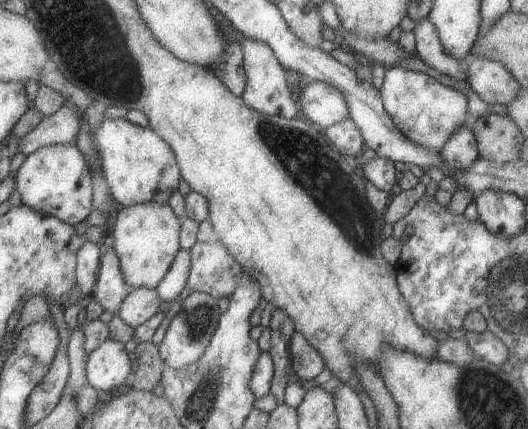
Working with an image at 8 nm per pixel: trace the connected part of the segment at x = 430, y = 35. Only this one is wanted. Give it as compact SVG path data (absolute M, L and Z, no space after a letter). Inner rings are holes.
M427 18L414 23L412 33L414 34L415 49L413 52L416 56L437 72L457 81L466 82L467 61L455 61L442 50L435 26Z

